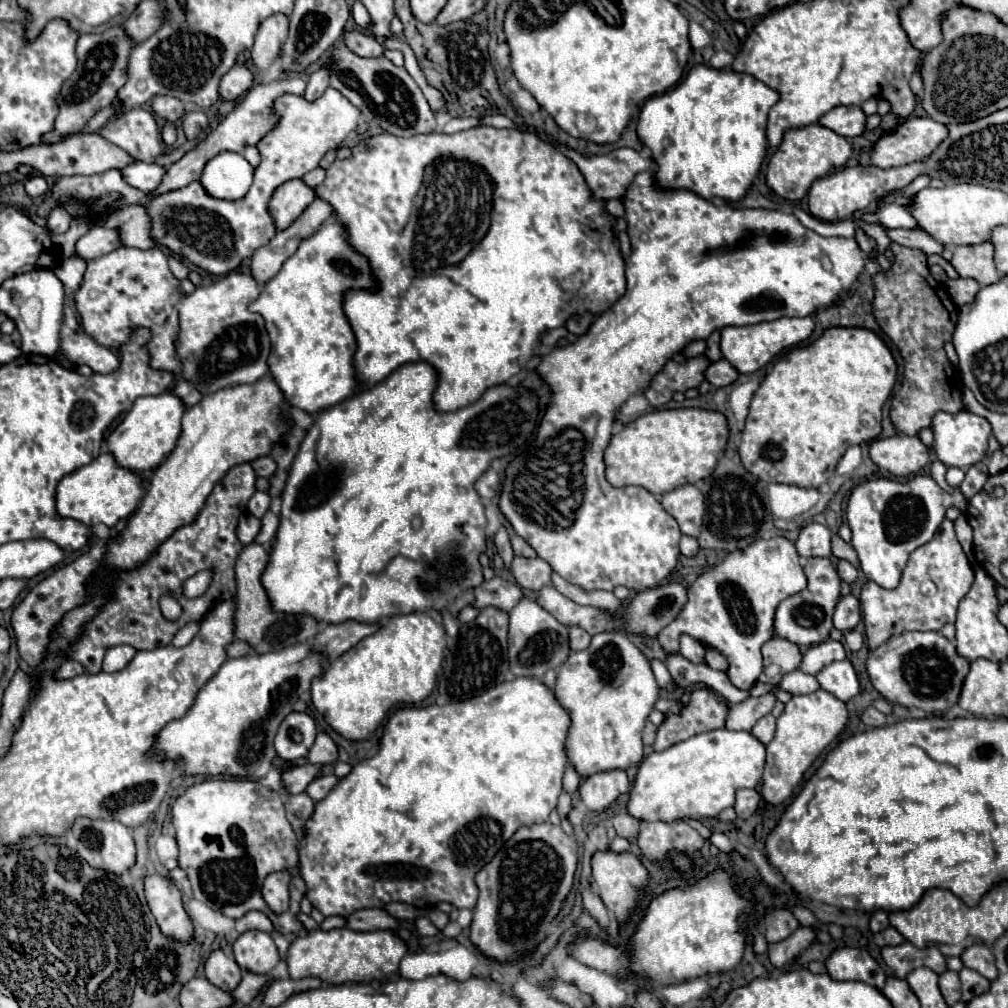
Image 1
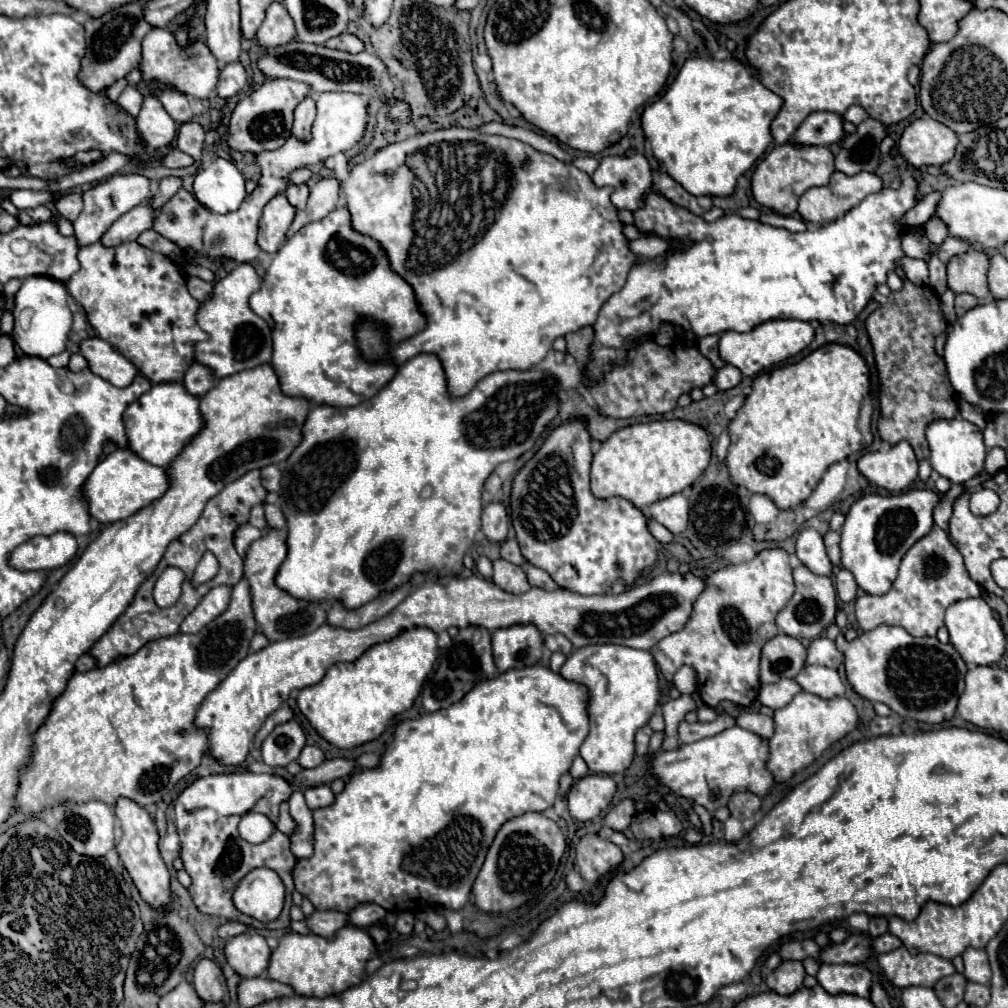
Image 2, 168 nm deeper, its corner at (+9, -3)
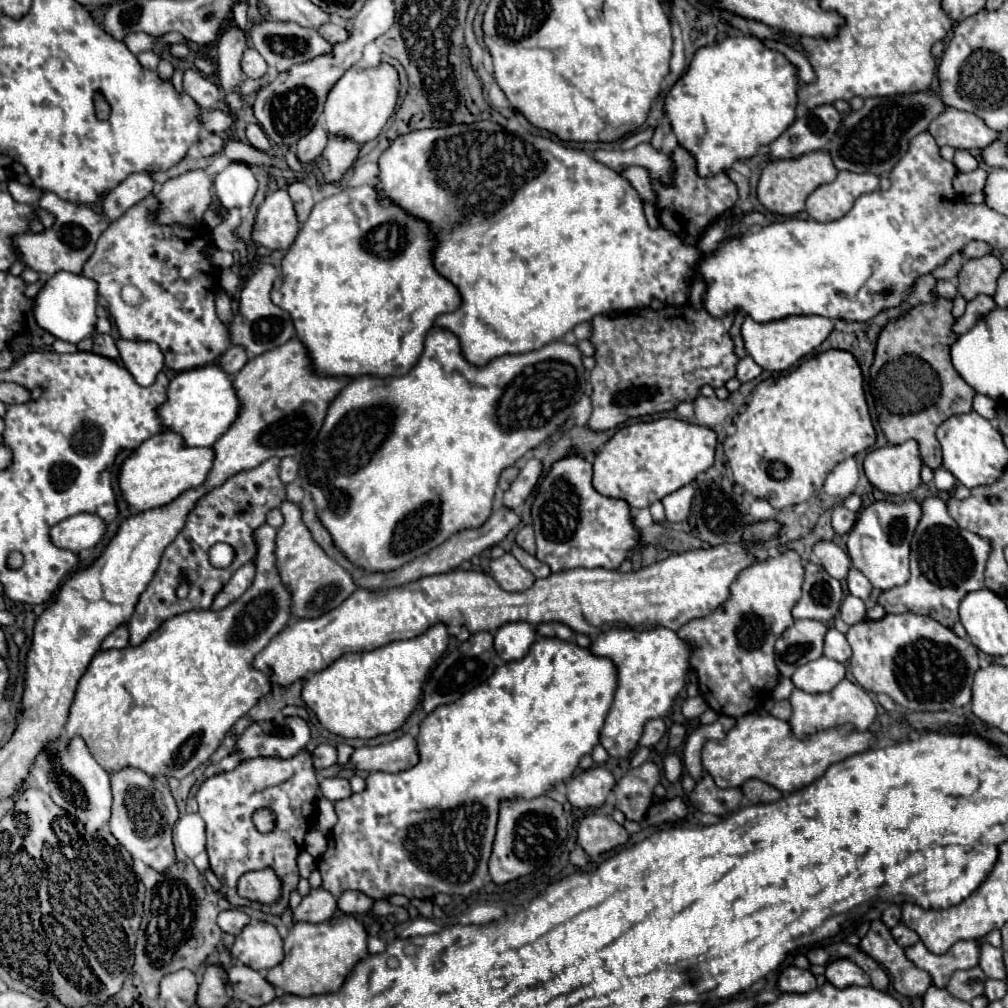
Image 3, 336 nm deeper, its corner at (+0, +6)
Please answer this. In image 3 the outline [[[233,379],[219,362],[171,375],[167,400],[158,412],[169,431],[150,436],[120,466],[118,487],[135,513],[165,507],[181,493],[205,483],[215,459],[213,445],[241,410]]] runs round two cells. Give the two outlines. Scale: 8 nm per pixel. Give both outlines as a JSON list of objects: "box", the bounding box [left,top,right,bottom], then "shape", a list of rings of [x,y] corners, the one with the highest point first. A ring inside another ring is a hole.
[{"box":[158,362,241,447],"shape":[[[219,362],[173,373],[167,388],[167,400],[158,412],[165,427],[181,434],[189,447],[213,446],[237,420],[241,410],[233,379],[234,376],[224,371]]]},{"box":[118,431,215,513],"shape":[[[176,431],[150,436],[120,466],[118,487],[135,513],[169,505],[181,493],[203,485],[213,467],[215,451],[211,447],[189,447]]]}]

